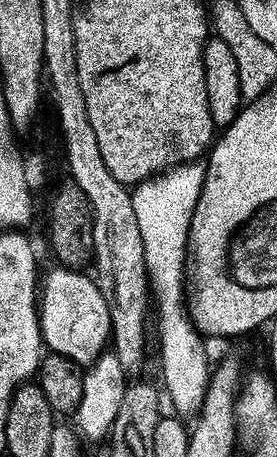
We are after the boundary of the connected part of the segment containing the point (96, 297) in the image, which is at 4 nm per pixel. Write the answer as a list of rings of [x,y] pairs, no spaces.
[[[55,267],[56,269],[52,269],[48,274],[43,274],[42,277],[42,288],[38,293],[38,316],[40,318],[40,336],[42,338],[43,344],[47,346],[49,350],[53,353],[60,353],[64,357],[70,358],[70,360],[79,363],[81,366],[87,367],[92,364],[93,361],[96,360],[97,357],[100,356],[101,353],[105,352],[106,346],[110,341],[110,334],[112,331],[111,325],[111,317],[107,313],[107,305],[106,301],[103,298],[102,291],[99,290],[97,282],[93,280],[91,276],[87,277],[87,272],[77,271],[75,269],[70,269],[67,267]]]

